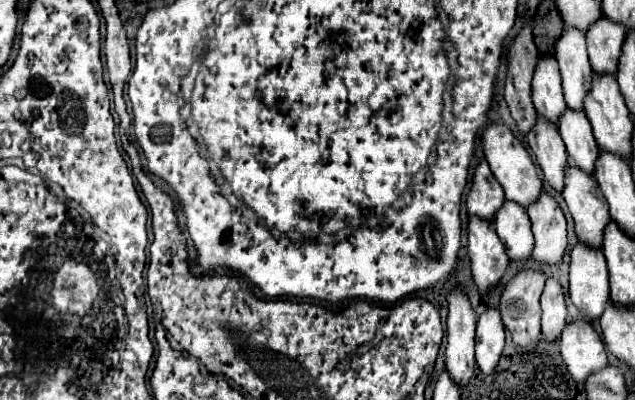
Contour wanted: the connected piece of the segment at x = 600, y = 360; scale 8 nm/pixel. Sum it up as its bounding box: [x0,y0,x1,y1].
[559,320,607,382]

